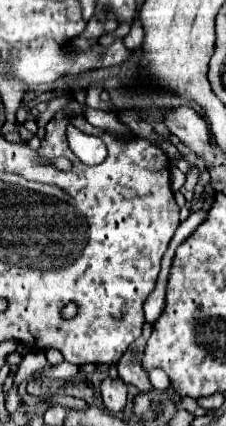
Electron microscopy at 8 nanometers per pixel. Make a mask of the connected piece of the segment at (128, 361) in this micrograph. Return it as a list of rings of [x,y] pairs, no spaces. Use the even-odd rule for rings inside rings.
[[[146,323],[140,339],[134,341],[134,343],[126,349],[126,353],[122,355],[122,359],[118,361],[118,375],[120,375],[126,383],[134,385],[138,391],[150,391],[150,389],[152,389],[152,385],[148,383],[148,373],[142,371],[144,347],[146,347],[146,341],[148,341],[150,333],[152,333],[152,325]]]

